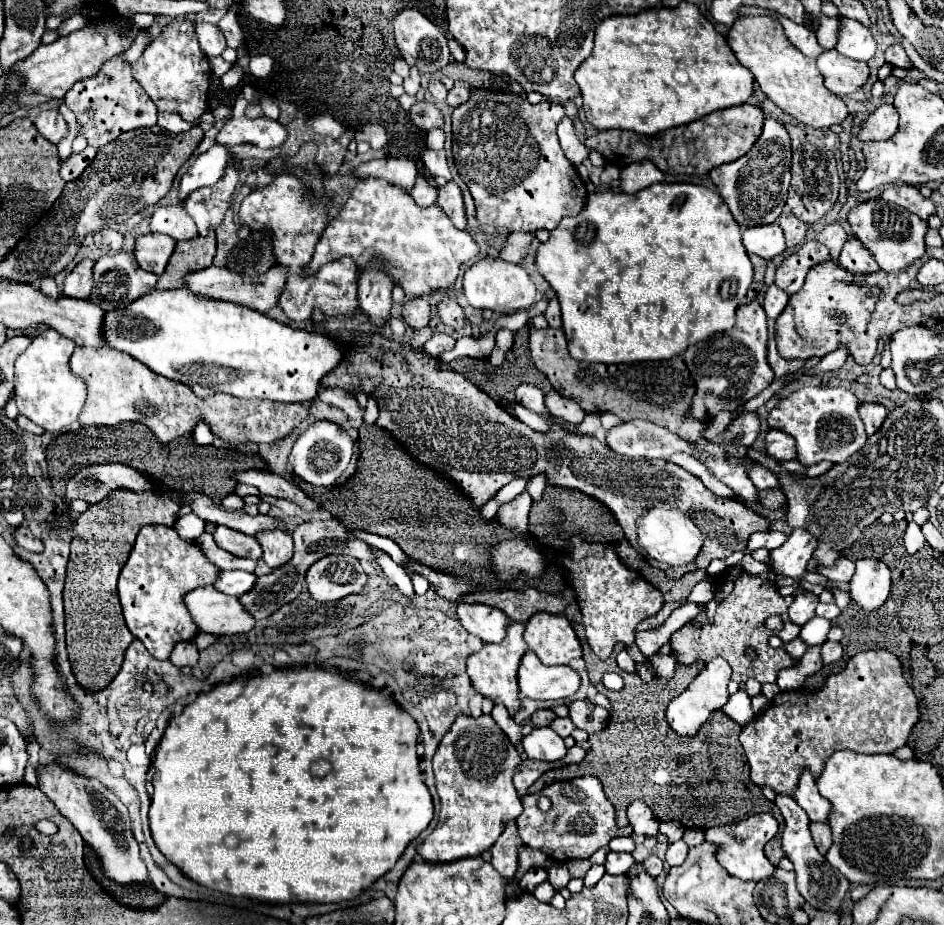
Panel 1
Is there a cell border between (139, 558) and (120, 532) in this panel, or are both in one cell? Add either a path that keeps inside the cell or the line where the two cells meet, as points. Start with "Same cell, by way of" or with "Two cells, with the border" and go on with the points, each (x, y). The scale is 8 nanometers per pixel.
Two cells, with the border (122, 610), (118, 595), (119, 574), (133, 549), (133, 544), (137, 534), (139, 534), (139, 530), (144, 525), (151, 524), (173, 527)

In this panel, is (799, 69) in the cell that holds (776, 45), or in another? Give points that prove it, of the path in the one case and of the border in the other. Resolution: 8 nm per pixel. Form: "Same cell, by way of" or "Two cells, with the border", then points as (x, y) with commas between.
Same cell, by way of (783, 61)

